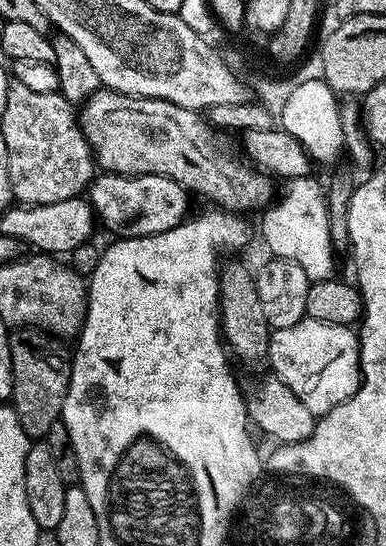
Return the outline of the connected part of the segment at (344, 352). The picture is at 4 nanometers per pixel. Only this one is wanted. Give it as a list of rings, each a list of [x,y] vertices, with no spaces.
[[[302,318],[298,323],[288,328],[275,329],[271,332],[268,351],[268,363],[271,364],[274,371],[273,374],[282,381],[282,383],[288,385],[292,393],[296,394],[297,399],[309,412],[315,417],[321,417],[327,414],[331,408],[336,404],[342,404],[344,400],[348,400],[358,391],[358,387],[361,383],[361,367],[359,365],[359,353],[358,353],[358,337],[357,332],[351,327],[342,325],[334,325],[331,322],[316,321],[315,318]]]

